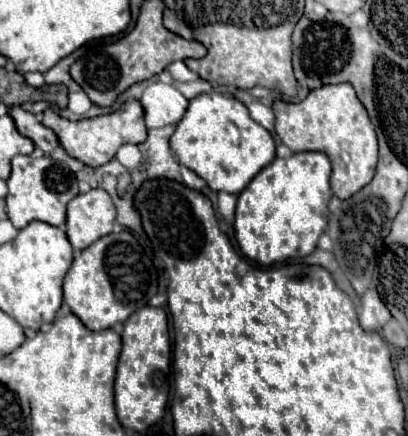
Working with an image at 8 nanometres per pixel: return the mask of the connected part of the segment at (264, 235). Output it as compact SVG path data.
M295 153L289 159L275 159L265 169L261 169L253 181L239 193L237 211L235 211L235 237L239 249L245 257L259 265L273 265L285 259L307 257L317 247L319 237L327 229L329 199L331 199L331 163L325 153Z

